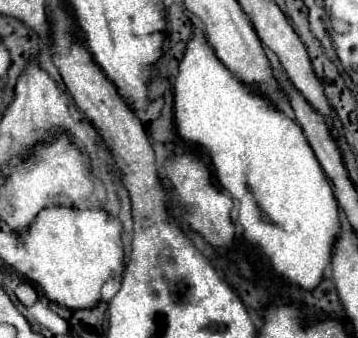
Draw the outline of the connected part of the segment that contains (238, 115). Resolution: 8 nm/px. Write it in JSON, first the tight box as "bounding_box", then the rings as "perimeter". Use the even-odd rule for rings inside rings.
{"bounding_box":[174,32,340,290],"perimeter":[[[200,32],[190,38],[186,56],[178,66],[174,82],[174,122],[178,138],[206,152],[218,184],[240,202],[238,224],[242,226],[244,242],[258,246],[276,276],[304,290],[314,290],[324,276],[324,268],[332,260],[334,242],[340,234],[340,218],[330,182],[306,142],[302,128],[288,118],[266,92],[238,80],[220,62]]]}

